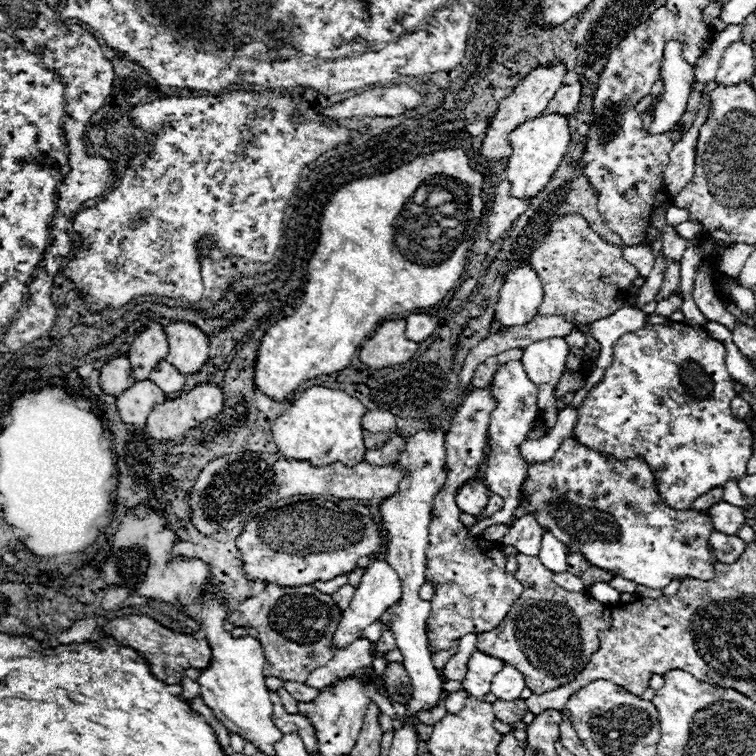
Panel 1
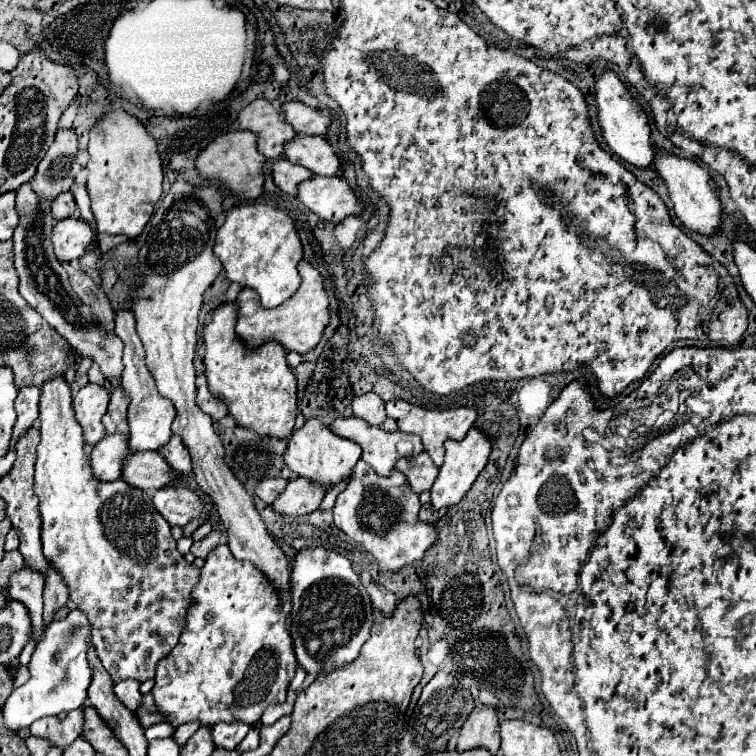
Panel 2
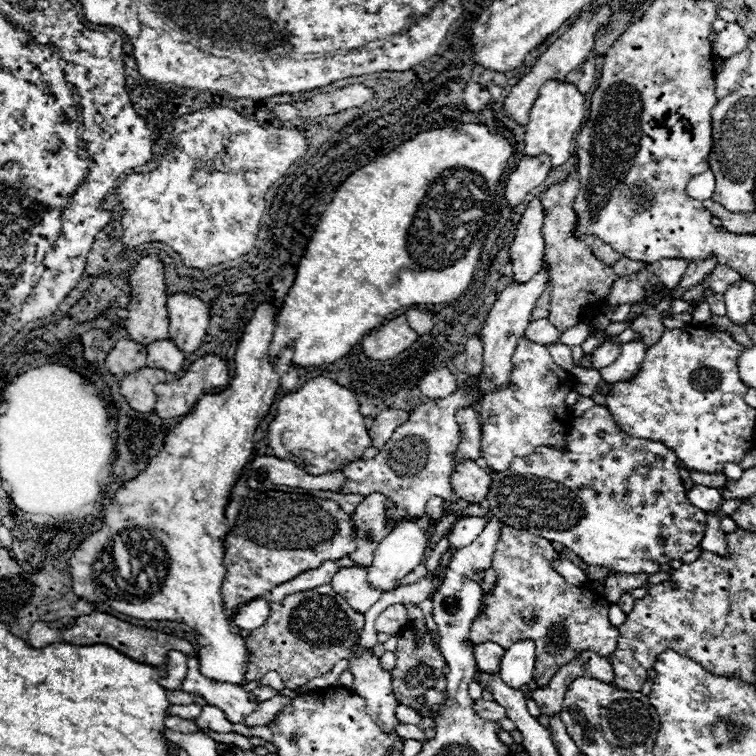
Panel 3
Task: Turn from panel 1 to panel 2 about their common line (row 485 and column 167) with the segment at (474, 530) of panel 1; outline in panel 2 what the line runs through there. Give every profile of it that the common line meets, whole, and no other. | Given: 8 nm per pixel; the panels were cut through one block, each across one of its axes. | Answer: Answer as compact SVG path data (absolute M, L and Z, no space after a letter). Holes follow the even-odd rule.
M174 486L160 488L154 494L152 502L170 526L184 528L192 520L200 520L202 524L208 522L208 514L204 514L206 500L200 498L190 488L174 488Z

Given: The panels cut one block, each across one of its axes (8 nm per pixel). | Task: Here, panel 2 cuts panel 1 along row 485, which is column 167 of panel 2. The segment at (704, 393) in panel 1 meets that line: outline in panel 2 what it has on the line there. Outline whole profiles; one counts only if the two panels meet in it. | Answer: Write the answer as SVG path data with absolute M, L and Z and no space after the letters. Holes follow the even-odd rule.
M216 546L208 558L206 558L206 564L200 568L200 580L198 584L194 586L192 590L192 604L186 612L186 626L184 626L184 632L180 634L180 642L176 644L176 648L164 658L158 662L156 666L156 676L154 676L154 688L152 688L152 696L154 696L154 704L160 712L160 716L172 726L172 728L178 728L180 724L186 724L186 722L200 722L200 726L214 726L214 724L220 724L220 722L246 722L246 724L256 724L262 716L262 712L272 706L272 704L284 704L286 700L286 690L294 678L294 672L296 672L296 656L294 656L294 644L292 644L292 638L290 638L290 630L288 630L288 612L284 610L282 602L280 602L280 596L276 596L276 588L272 584L272 580L264 578L264 574L260 570L256 570L256 566L252 566L250 562L244 562L244 560L236 560L230 552L228 546Z

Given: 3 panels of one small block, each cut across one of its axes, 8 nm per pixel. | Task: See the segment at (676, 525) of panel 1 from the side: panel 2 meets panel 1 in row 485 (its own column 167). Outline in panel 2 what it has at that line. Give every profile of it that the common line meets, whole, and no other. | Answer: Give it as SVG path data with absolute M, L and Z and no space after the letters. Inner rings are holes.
M64 378L48 380L42 386L34 492L40 498L44 556L60 570L70 588L70 598L78 610L88 616L92 624L92 644L96 646L102 666L114 682L126 678L134 678L138 682L150 680L154 676L156 662L168 656L168 652L178 644L178 636L184 630L190 592L198 582L200 570L186 564L184 556L176 550L170 526L152 504L152 492L132 488L124 484L124 480L108 484L92 480L88 456L84 454L82 428L74 418L72 394Z

